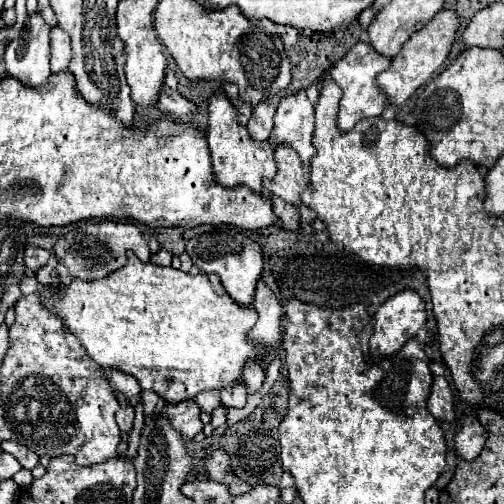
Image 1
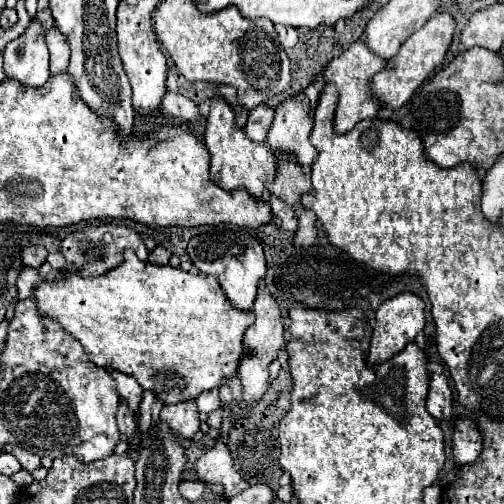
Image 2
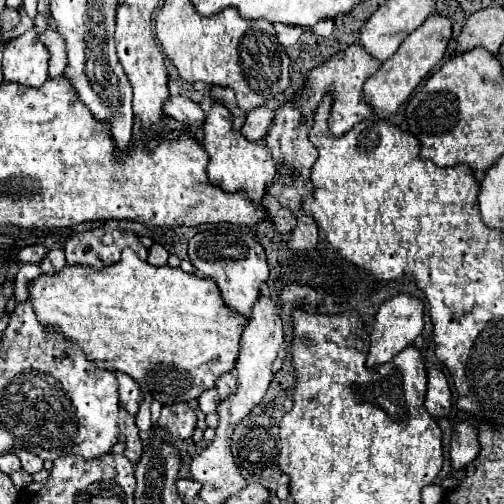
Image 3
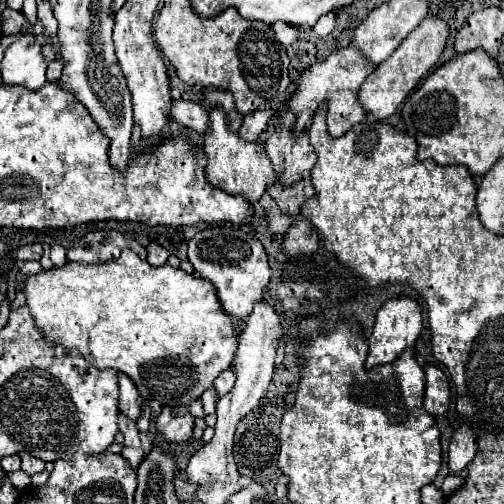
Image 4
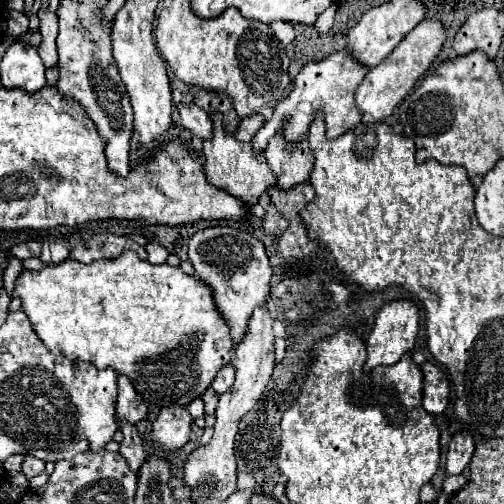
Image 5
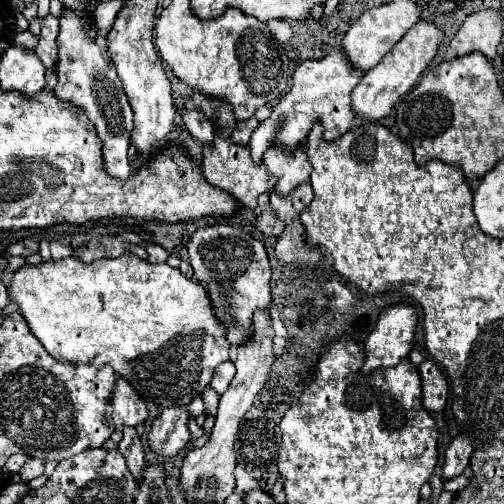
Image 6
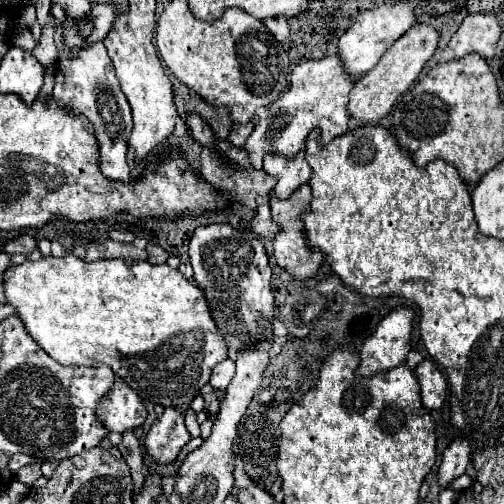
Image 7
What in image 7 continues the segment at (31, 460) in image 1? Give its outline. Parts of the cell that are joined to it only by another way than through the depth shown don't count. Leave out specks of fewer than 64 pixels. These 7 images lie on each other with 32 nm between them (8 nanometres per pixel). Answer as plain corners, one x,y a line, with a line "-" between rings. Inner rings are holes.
30,464
30,466
24,466
24,468
20,468
16,472
16,480
22,482
22,484
26,484
26,486
32,486
40,476
42,476
40,464

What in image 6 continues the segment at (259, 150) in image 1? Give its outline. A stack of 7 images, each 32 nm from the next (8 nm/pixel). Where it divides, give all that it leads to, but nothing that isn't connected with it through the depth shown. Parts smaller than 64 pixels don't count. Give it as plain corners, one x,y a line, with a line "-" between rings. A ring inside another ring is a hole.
216,134
214,142
212,144
204,144
204,152
202,152
202,174
204,178
228,192
234,200
238,200
242,206
246,208
256,208
256,198
264,192
272,192
274,186
276,186
276,176
268,174
268,170
262,166
256,166
250,158
250,150
248,146
238,146
238,144
232,144
230,138
222,138

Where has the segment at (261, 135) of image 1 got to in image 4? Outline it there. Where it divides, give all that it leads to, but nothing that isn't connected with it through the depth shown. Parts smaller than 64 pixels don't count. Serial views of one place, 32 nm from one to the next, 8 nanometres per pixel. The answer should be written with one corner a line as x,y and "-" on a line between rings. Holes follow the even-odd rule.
252,112
252,114
244,116
244,122
242,122
240,130
238,130
238,136
240,136
242,140
256,142
258,134
266,128
268,120
270,120
270,116
268,116
266,112

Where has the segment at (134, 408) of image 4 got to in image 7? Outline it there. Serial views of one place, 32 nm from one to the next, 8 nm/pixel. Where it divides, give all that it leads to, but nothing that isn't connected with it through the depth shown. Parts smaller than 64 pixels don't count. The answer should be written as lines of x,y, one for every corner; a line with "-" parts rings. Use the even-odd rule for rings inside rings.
116,380
114,388
100,402
100,410
96,412
96,416
110,432
124,434
126,430
142,426
148,414
138,394
122,380

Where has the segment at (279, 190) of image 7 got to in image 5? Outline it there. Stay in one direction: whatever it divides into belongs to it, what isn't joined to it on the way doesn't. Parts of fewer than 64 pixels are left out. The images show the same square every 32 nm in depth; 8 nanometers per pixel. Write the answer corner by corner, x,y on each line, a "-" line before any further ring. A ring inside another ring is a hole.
274,136
268,142
264,156
268,160
268,166
272,168
272,174
276,174
278,178
280,190
290,190
296,184
308,182
314,160
308,140
302,140
300,144
288,144
282,136

